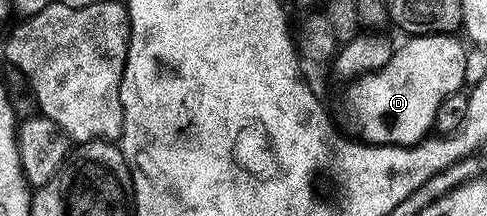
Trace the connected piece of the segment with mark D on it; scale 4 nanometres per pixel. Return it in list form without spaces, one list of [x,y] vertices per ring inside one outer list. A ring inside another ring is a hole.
[[[429,33],[423,37],[411,36],[406,39],[403,45],[399,44],[394,50],[392,59],[384,66],[383,69],[378,69],[375,73],[363,73],[362,76],[353,78],[349,82],[350,85],[346,89],[346,94],[342,97],[342,113],[346,116],[346,121],[350,125],[354,125],[354,129],[359,133],[361,140],[368,145],[417,145],[434,129],[434,120],[436,119],[436,111],[440,107],[440,103],[444,103],[444,99],[448,99],[453,93],[459,92],[465,86],[464,67],[467,46],[462,46],[458,42],[457,36],[449,33]]]

